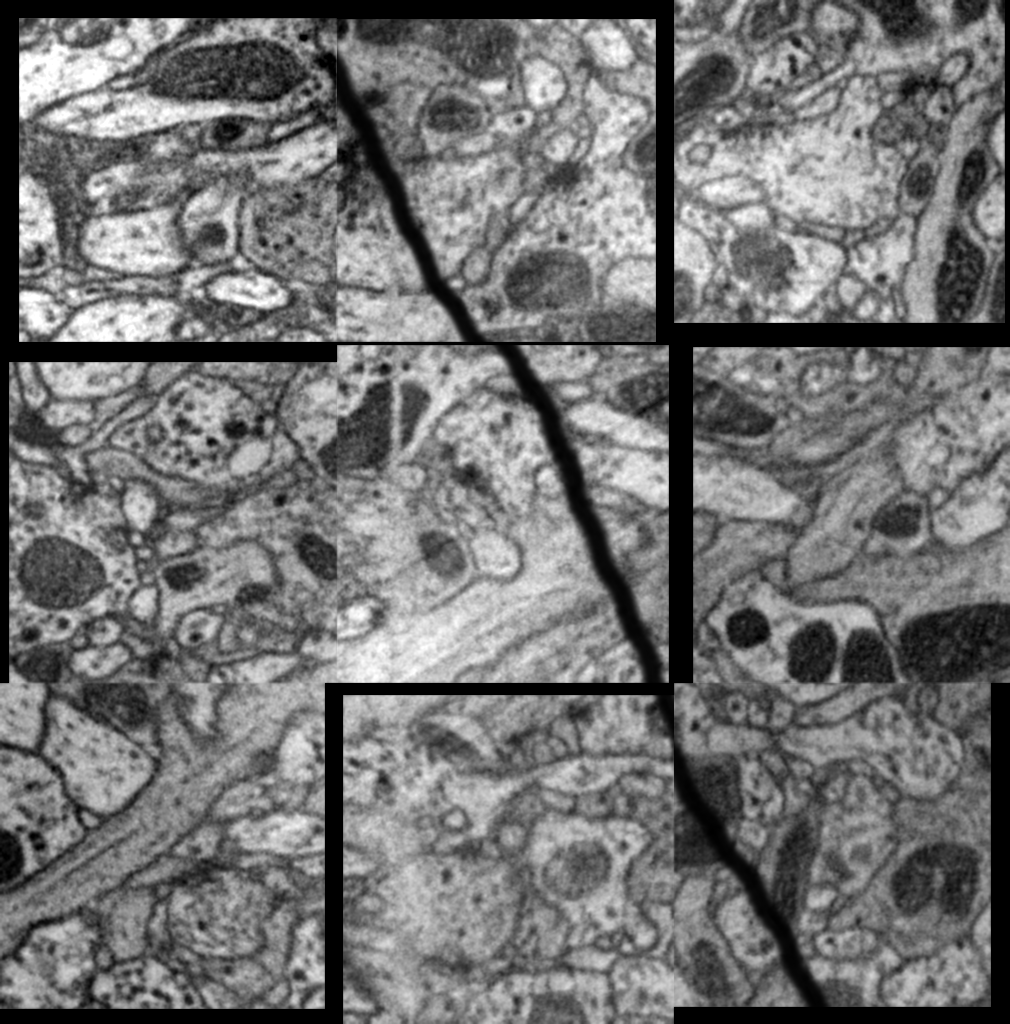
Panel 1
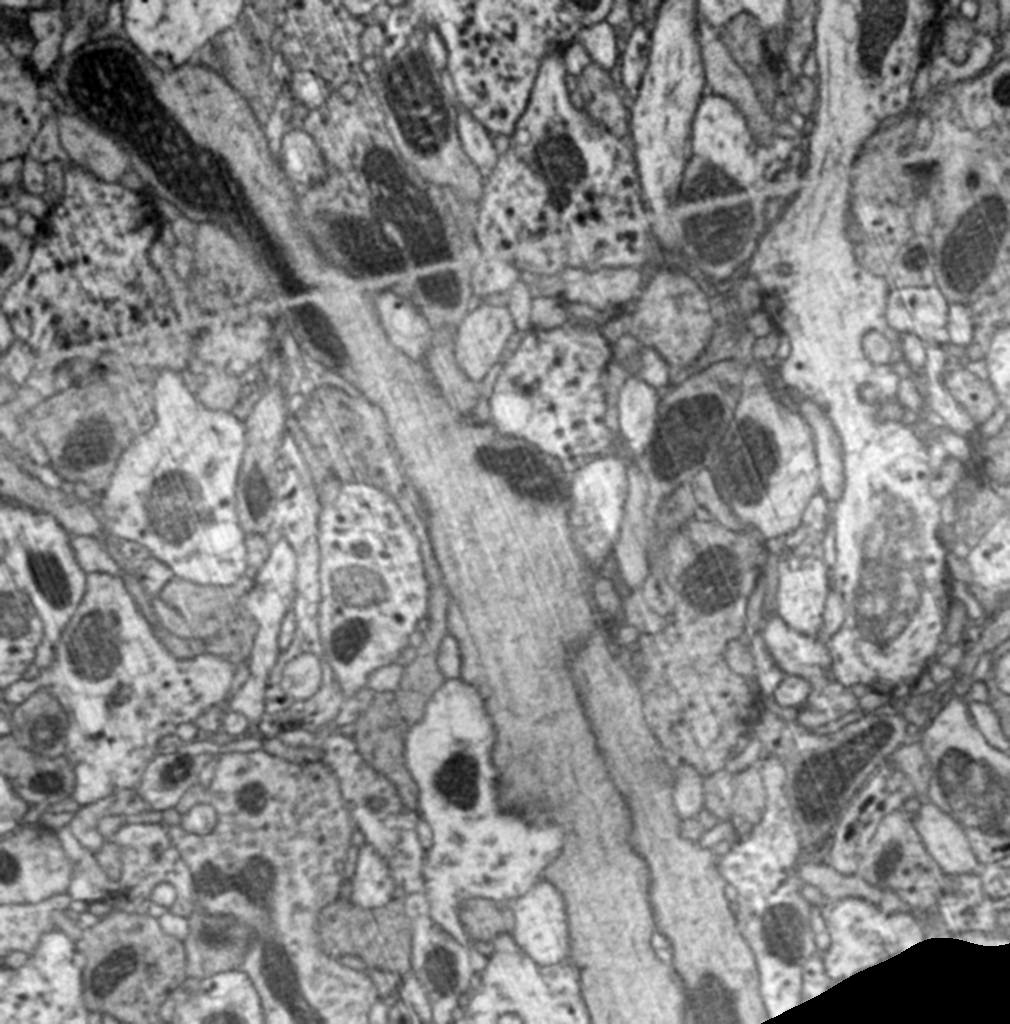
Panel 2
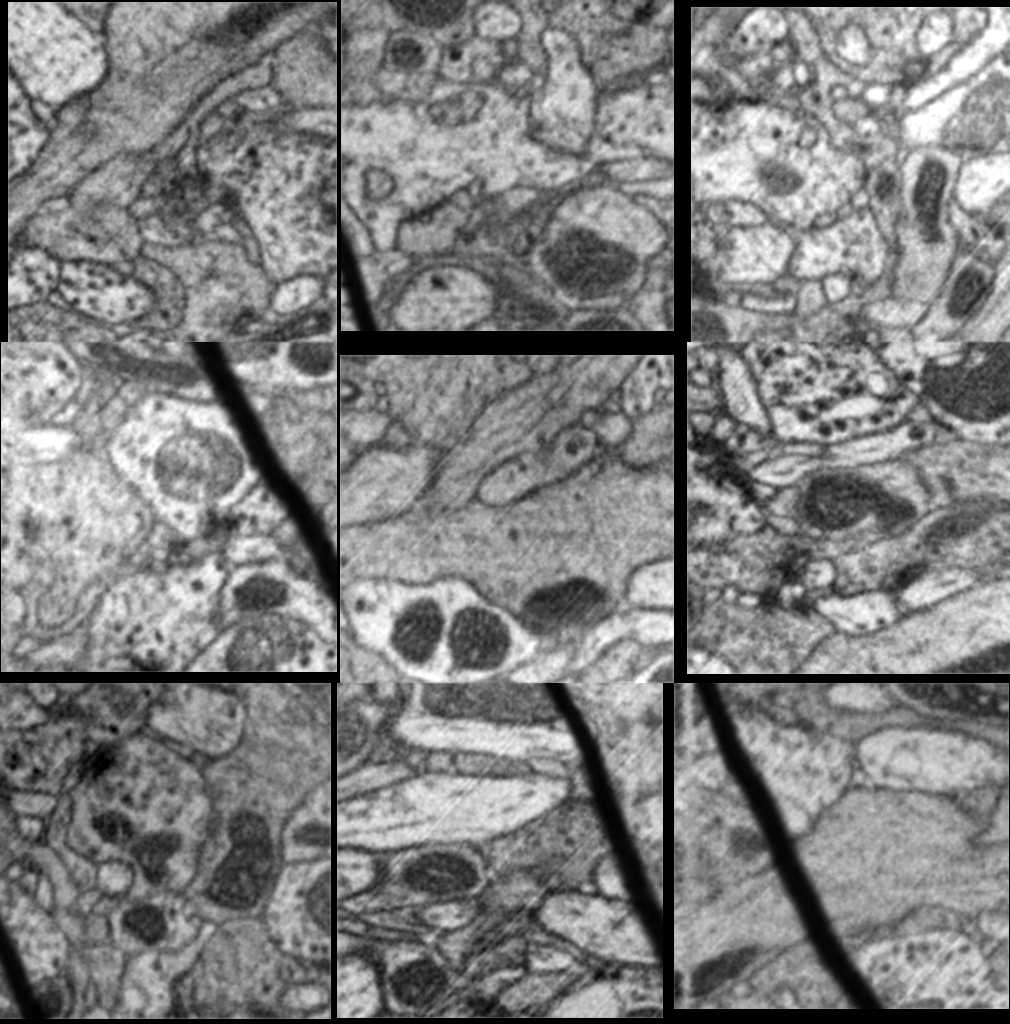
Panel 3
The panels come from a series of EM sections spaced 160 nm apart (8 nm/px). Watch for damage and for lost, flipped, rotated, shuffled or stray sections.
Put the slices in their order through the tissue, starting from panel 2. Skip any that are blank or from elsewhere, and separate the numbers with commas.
2, 3, 1

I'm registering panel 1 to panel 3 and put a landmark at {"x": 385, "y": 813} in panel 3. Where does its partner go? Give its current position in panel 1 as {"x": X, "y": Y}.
{"x": 133, "y": 185}

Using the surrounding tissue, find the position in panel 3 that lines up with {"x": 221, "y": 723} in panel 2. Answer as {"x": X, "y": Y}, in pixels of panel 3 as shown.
{"x": 20, "y": 840}

